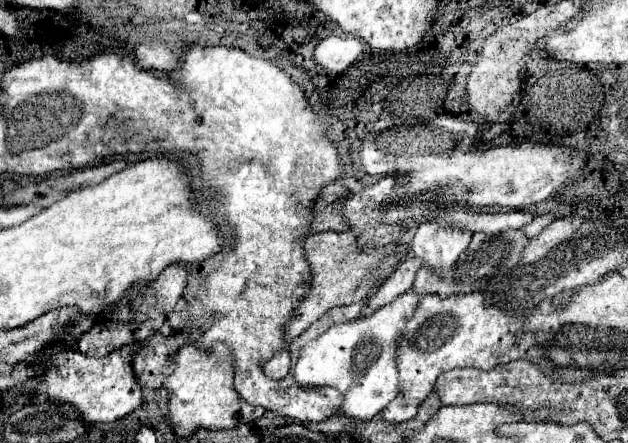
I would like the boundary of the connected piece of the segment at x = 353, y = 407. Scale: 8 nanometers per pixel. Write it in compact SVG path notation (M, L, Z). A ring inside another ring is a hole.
M408 289L372 315L336 325L318 339L306 343L300 349L300 357L294 367L296 381L302 387L336 387L344 395L344 403L340 407L342 415L364 421L372 419L398 395L398 345L406 331L406 321L414 315L420 299L422 295Z

